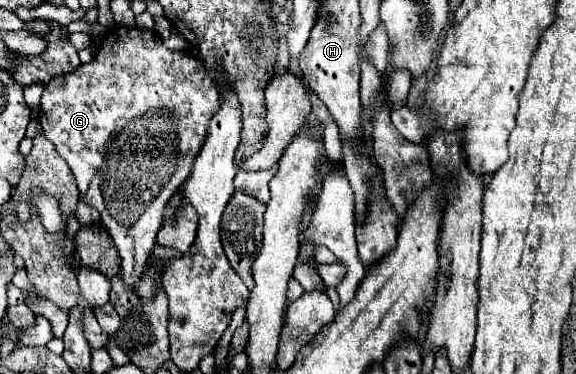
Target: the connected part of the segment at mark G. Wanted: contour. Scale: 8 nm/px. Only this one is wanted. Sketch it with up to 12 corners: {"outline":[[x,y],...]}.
{"outline":[[115,25],[43,135],[139,275],[221,95]]}

